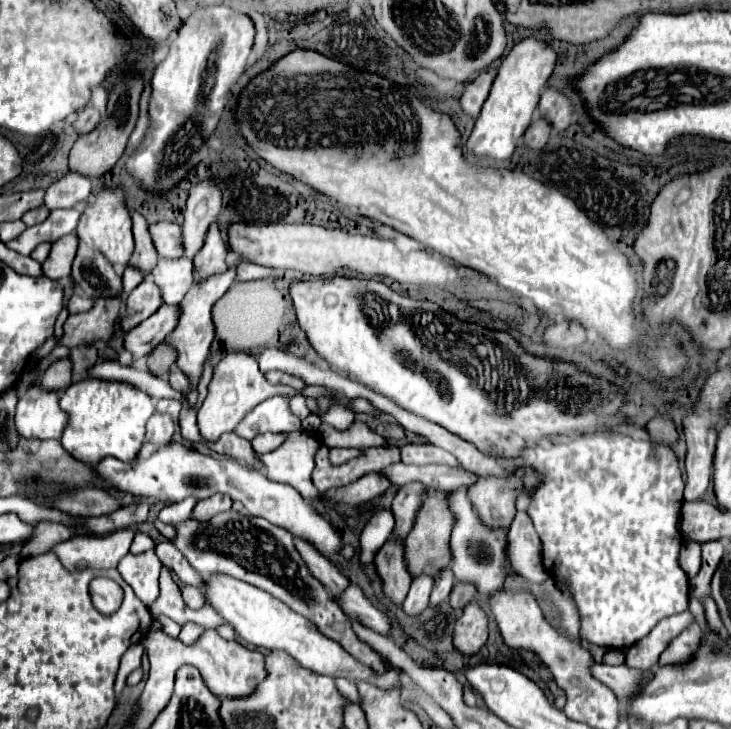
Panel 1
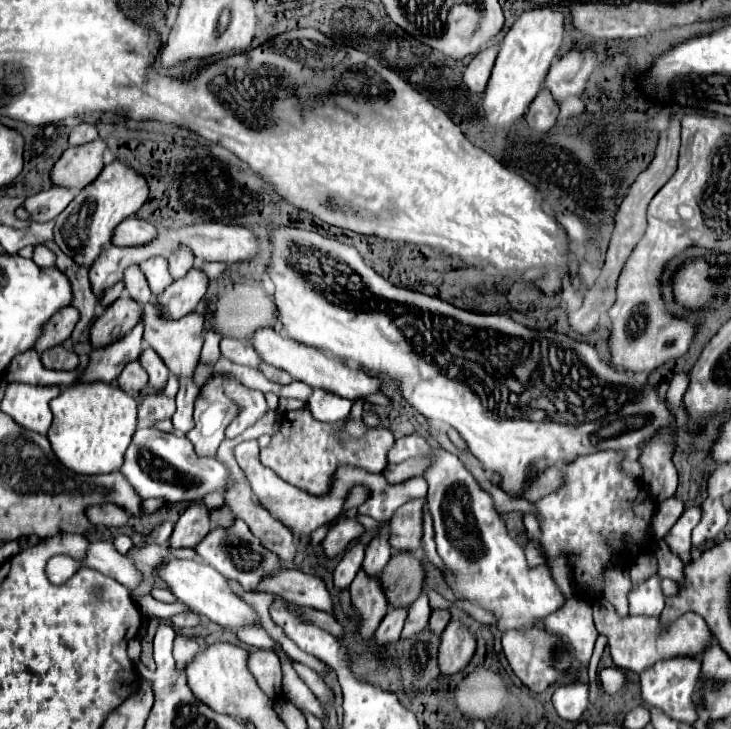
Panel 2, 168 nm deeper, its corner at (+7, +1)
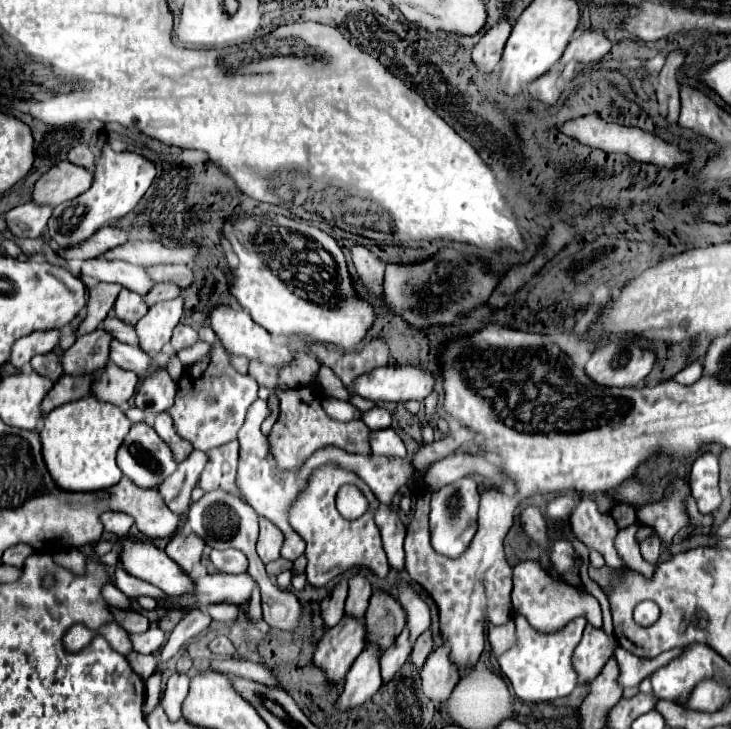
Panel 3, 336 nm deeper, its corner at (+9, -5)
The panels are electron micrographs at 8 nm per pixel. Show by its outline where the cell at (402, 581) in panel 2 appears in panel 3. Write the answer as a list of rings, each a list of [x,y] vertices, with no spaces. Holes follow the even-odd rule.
[[[375,591],[369,601],[369,609],[363,617],[367,631],[367,645],[377,643],[377,647],[391,647],[397,635],[405,627],[405,611],[399,601],[389,591]]]

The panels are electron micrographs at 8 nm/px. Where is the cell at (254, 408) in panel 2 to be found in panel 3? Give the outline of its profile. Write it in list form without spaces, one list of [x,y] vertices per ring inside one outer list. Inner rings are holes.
[[[215,341],[209,353],[183,369],[181,379],[177,381],[175,403],[167,409],[173,419],[173,427],[179,437],[187,439],[195,449],[209,451],[213,447],[225,445],[237,437],[249,405],[257,399],[257,383],[251,375],[241,375],[229,363],[229,351],[223,343]]]

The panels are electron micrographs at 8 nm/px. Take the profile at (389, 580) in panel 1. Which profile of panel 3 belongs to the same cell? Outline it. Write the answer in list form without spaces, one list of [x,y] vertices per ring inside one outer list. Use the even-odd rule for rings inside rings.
[[[343,617],[337,627],[327,631],[315,649],[313,663],[327,673],[327,683],[341,683],[351,663],[365,649],[365,627],[363,621]]]

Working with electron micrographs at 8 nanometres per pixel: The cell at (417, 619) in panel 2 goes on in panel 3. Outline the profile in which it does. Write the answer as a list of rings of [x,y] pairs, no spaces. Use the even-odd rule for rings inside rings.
[[[405,629],[395,639],[395,643],[383,653],[383,663],[381,663],[381,667],[383,667],[383,683],[389,683],[395,677],[395,673],[403,667],[403,663],[409,659],[411,643],[407,641],[407,637],[409,637],[409,633]]]

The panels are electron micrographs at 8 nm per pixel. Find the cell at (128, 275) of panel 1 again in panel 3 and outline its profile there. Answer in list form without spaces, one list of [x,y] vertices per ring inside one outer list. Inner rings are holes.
[[[97,283],[95,287],[89,289],[89,301],[87,301],[87,315],[83,319],[83,323],[79,325],[77,329],[77,337],[81,335],[87,335],[91,331],[95,331],[103,319],[107,317],[107,313],[111,311],[115,299],[117,299],[117,293],[119,293],[119,285],[113,285],[113,283]]]

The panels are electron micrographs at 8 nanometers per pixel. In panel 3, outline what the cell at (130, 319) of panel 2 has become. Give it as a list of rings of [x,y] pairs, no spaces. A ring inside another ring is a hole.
[[[95,329],[93,333],[79,337],[73,343],[73,347],[61,353],[63,373],[83,377],[83,375],[93,375],[99,369],[103,369],[109,359],[111,339],[113,337],[105,333],[103,329]]]

